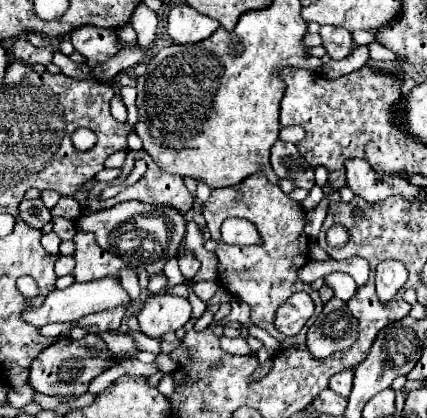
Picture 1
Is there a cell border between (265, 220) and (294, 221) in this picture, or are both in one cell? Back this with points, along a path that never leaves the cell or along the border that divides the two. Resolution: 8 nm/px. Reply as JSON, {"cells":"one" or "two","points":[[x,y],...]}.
{"cells":"one","points":[[282,208]]}

